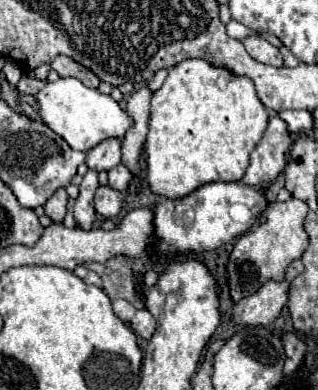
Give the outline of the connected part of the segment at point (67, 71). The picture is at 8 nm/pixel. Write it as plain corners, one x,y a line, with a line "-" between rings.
59,55
59,57
55,57
53,61
51,61
51,67
59,73
59,77
75,77
75,79
79,79
81,83
85,83
87,87
99,87
99,77
91,71
91,69
87,69
87,67
83,67
81,63
77,63
75,59
71,59
71,57
67,57
67,55

